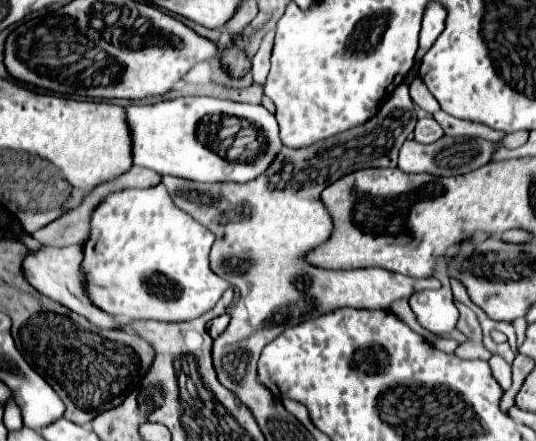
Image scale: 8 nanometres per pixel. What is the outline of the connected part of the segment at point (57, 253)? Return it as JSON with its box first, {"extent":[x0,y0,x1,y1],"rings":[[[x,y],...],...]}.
{"extent":[22,245,120,329],"rings":[[[44,245],[36,251],[28,251],[28,255],[24,257],[22,269],[24,269],[24,277],[26,281],[42,295],[66,305],[68,309],[84,315],[90,323],[94,323],[100,329],[120,329],[118,321],[110,315],[106,315],[104,311],[100,311],[98,307],[94,307],[90,303],[90,299],[86,299],[86,291],[84,291],[84,275],[80,269],[82,263],[82,247],[80,245],[68,245],[68,247],[50,247]]]}

